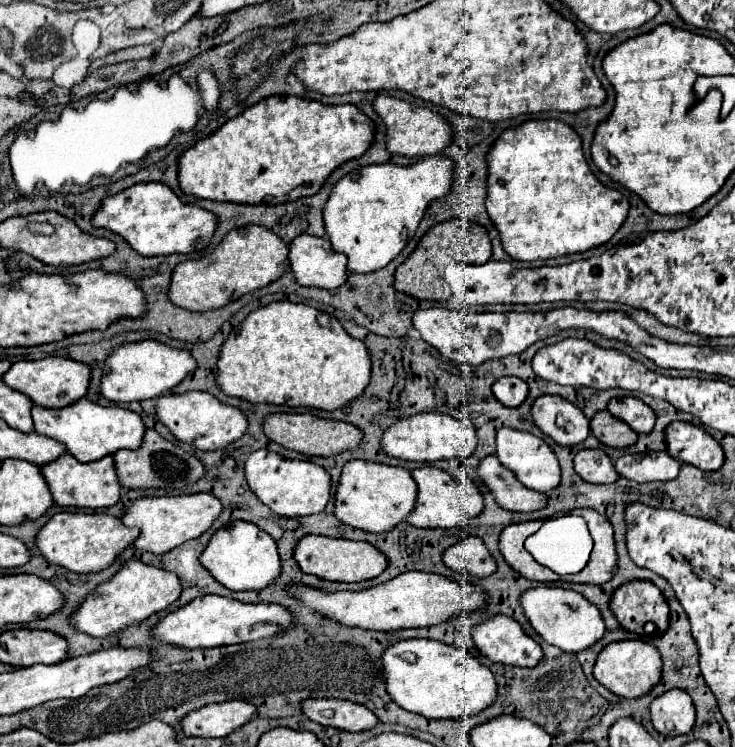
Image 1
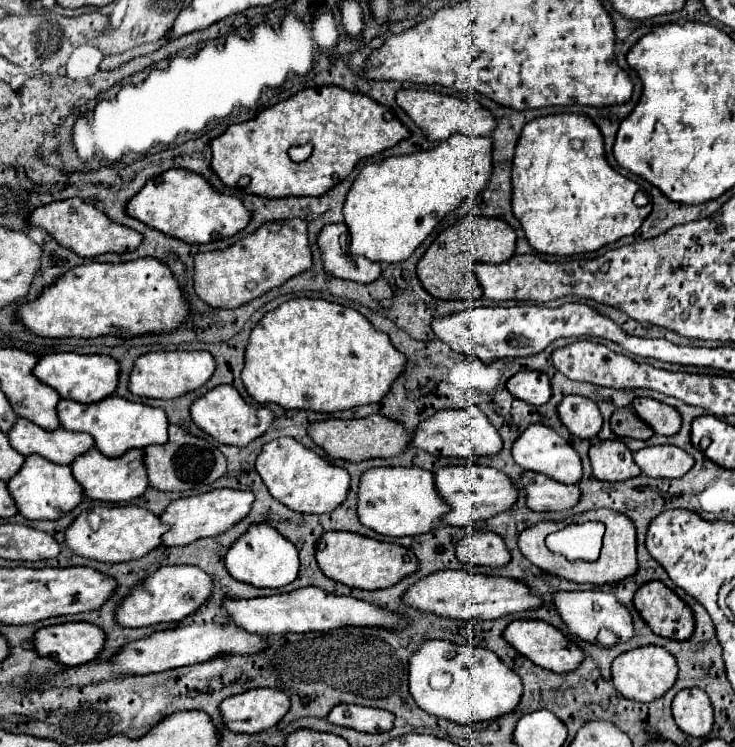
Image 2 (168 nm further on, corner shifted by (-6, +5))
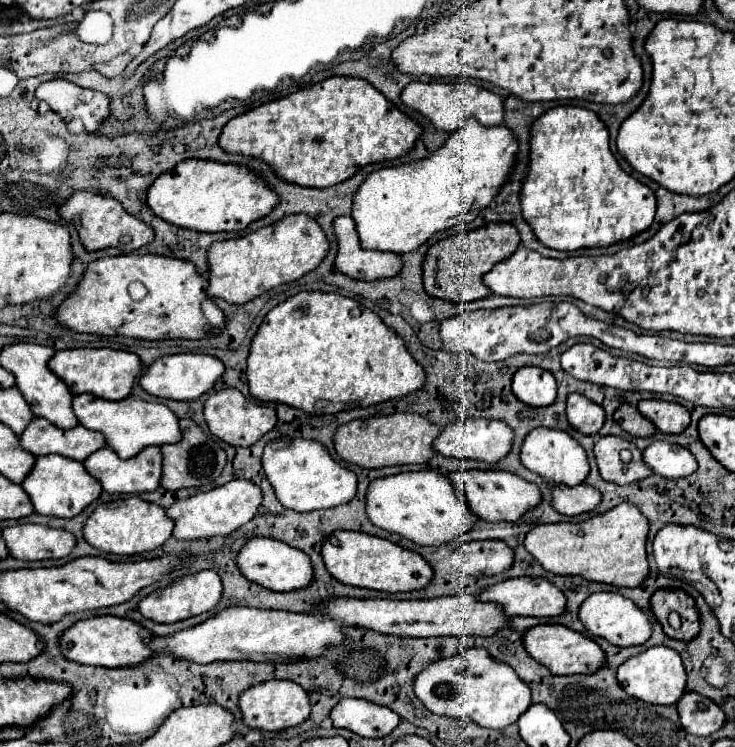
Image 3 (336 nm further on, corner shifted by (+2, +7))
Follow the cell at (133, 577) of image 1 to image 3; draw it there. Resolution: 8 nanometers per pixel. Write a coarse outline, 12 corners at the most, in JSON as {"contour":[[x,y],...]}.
{"contour":[[214,571],[186,575],[142,599],[158,623],[214,609],[222,581]]}

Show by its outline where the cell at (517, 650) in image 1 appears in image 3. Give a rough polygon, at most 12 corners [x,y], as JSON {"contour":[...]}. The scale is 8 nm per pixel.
{"contour":[[538,625],[526,651],[554,675],[596,673],[604,649],[564,625]]}

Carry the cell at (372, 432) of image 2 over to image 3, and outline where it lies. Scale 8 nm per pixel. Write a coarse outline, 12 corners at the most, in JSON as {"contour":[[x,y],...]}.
{"contour":[[416,413],[338,427],[344,461],[366,469],[426,463],[440,427]]}

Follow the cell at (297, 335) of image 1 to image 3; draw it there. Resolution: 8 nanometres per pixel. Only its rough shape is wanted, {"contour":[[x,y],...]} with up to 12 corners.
{"contour":[[352,297],[262,321],[250,393],[312,415],[420,391],[424,369]]}

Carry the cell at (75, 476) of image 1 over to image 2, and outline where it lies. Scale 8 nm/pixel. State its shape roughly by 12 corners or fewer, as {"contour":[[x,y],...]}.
{"contour":[[142,449],[80,455],[72,475],[84,497],[124,503],[144,495]]}

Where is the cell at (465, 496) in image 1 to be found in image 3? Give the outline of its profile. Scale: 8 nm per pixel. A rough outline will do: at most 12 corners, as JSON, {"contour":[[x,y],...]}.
{"contour":[[508,471],[450,479],[482,521],[516,523],[542,503],[536,483]]}

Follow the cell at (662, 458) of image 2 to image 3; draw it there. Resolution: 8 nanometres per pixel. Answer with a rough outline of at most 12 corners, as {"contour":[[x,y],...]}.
{"contour":[[668,441],[644,449],[644,461],[668,479],[698,469],[690,449]]}

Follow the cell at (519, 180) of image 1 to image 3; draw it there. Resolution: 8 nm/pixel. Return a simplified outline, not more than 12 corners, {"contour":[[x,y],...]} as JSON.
{"contour":[[590,109],[532,125],[522,215],[542,245],[646,231],[656,195]]}

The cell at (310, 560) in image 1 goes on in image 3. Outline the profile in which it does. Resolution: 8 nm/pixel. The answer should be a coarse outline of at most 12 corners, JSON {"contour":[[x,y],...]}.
{"contour":[[356,531],[332,533],[332,577],[384,593],[422,589],[422,555]]}

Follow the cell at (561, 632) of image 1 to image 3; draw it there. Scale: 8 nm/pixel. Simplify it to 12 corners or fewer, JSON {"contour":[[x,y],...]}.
{"contour":[[592,593],[580,607],[590,635],[644,645],[648,615],[620,593]]}

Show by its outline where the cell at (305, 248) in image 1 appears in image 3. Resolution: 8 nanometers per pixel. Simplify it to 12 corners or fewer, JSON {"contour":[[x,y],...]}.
{"contour":[[350,215],[334,221],[336,269],[352,279],[396,277],[402,255],[366,251]]}

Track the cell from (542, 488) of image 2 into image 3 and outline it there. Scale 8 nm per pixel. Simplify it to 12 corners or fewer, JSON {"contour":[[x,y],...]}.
{"contour":[[590,485],[552,491],[554,509],[562,515],[582,515],[600,503]]}

